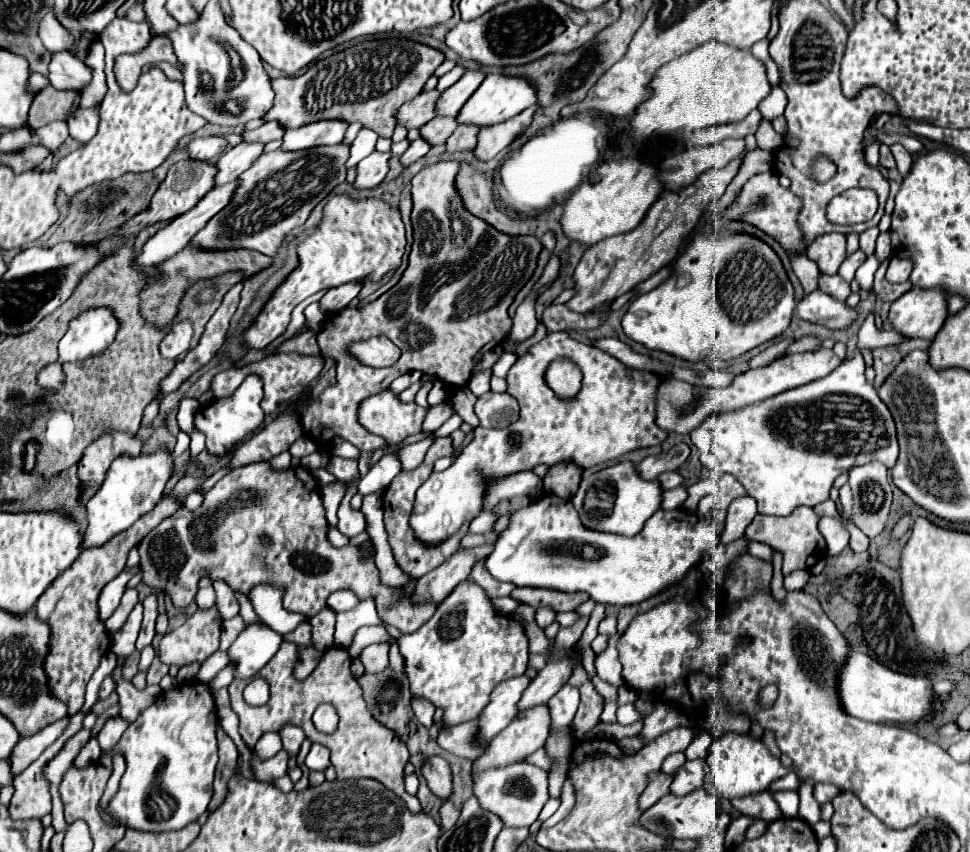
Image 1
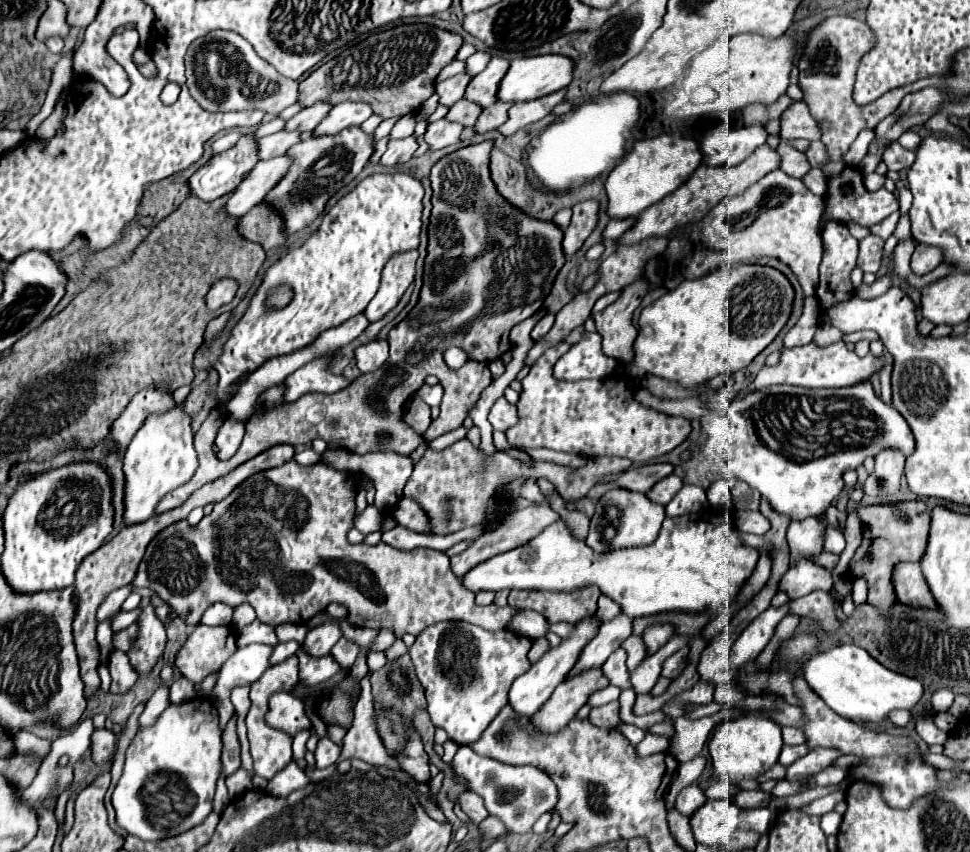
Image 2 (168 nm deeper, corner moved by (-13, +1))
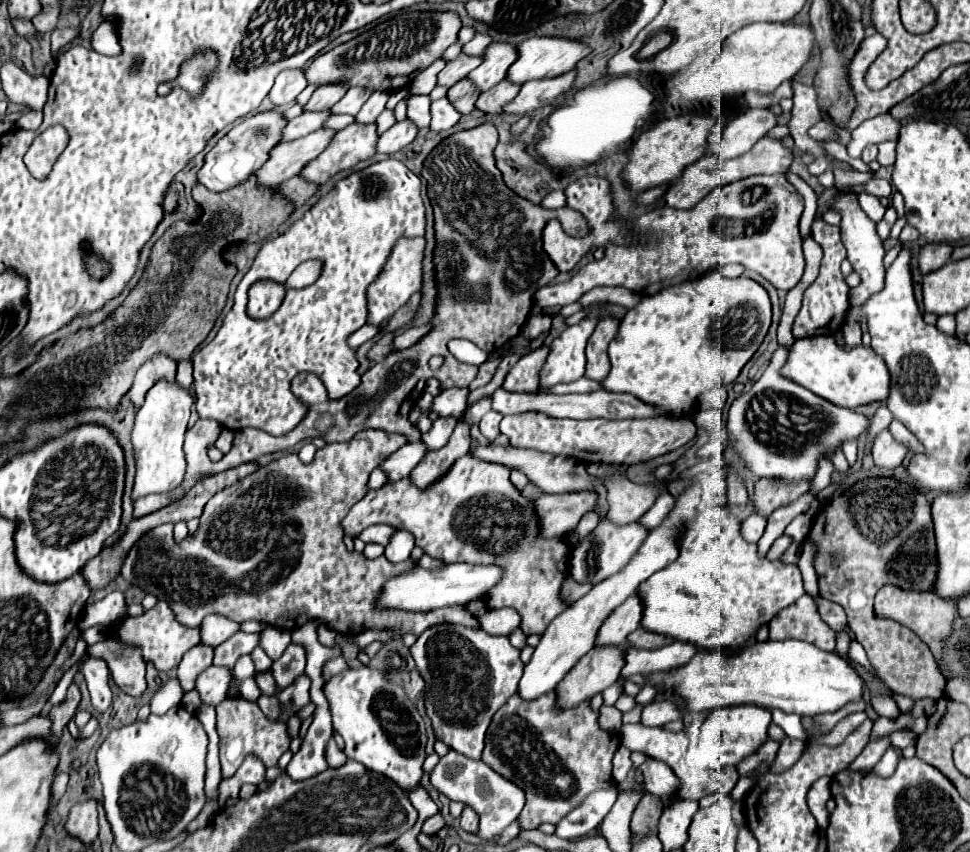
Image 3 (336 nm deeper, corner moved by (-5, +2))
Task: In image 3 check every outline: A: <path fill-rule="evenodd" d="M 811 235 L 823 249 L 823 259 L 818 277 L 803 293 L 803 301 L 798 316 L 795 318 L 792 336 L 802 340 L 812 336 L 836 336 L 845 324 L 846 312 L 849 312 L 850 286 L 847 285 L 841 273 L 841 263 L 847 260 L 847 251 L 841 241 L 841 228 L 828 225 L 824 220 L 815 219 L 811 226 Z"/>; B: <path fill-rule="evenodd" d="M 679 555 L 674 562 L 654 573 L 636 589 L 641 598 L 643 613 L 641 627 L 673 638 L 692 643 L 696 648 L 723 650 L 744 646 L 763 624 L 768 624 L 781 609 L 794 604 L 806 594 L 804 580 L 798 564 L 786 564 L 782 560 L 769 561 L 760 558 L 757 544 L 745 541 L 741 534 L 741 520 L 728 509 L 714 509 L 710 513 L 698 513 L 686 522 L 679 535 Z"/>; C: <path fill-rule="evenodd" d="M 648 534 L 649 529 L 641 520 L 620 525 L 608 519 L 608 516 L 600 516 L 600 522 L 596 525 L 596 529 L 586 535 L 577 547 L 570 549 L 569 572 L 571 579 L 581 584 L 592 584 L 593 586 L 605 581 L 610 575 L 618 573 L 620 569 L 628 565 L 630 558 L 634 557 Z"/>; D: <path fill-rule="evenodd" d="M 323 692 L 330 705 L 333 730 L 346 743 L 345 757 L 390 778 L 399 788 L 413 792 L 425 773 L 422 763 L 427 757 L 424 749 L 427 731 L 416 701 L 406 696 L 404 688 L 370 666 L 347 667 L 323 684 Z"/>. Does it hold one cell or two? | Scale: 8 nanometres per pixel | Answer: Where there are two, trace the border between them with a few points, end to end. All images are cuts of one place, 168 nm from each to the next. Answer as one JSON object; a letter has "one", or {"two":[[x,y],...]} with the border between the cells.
{"A":"one","B":"one","C":"one","D":"one"}

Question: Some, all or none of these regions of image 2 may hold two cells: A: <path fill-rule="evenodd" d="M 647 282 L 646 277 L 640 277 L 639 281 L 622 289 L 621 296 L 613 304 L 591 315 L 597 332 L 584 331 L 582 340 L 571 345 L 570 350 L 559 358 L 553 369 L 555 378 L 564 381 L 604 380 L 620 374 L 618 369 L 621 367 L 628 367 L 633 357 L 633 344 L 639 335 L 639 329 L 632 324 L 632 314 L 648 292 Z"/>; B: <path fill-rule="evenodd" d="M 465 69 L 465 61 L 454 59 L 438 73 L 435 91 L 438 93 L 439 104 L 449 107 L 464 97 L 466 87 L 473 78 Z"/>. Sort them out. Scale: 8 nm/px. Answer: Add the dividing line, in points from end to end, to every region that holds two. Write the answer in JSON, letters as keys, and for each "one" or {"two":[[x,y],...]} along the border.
{"A":{"two":[[598,331],[601,337],[601,351],[612,358],[620,367]]},"B":{"two":[[464,71],[459,71],[435,83]]}}

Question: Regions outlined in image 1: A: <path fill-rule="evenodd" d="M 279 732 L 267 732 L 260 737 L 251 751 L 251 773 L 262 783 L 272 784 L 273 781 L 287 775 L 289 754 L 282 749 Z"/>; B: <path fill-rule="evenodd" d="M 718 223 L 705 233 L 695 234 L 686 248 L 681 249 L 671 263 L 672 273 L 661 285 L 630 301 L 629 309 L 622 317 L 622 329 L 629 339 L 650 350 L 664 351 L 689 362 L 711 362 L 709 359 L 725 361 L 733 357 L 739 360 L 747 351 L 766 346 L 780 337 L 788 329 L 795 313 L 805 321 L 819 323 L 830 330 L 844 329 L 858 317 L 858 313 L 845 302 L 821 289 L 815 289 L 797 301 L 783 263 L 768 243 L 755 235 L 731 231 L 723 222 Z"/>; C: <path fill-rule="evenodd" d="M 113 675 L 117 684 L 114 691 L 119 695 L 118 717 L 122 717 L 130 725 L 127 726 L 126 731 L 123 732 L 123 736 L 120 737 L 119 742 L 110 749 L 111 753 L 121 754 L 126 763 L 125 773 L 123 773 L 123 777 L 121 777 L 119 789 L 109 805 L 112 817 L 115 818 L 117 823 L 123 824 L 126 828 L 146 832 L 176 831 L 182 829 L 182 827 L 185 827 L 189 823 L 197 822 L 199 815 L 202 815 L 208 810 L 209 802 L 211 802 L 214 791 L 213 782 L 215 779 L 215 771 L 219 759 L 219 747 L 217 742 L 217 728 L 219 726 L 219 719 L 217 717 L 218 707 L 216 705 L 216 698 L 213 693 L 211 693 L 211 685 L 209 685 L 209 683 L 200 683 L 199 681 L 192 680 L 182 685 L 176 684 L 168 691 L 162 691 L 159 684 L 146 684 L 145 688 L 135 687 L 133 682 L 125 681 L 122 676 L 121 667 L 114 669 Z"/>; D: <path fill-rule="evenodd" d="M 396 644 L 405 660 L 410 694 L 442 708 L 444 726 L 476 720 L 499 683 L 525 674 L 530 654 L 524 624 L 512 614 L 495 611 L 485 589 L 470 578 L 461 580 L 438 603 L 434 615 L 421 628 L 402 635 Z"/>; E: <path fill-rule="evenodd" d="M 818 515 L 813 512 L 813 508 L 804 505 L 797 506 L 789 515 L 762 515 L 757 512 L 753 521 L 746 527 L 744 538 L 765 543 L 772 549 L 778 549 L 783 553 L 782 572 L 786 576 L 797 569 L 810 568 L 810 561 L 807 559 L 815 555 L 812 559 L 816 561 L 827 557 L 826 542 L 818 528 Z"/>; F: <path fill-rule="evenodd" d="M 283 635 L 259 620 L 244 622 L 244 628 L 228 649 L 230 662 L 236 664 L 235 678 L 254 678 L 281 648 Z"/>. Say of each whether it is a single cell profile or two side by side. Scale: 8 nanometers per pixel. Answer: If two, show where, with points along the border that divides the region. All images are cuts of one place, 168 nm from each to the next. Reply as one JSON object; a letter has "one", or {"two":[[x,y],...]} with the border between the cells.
{"A":{"two":[[281,747],[269,758],[260,758],[254,752],[254,748]]},"B":"one","C":{"two":[[162,691],[155,702],[147,706],[129,723]]},"D":"one","E":"one","F":"one"}

